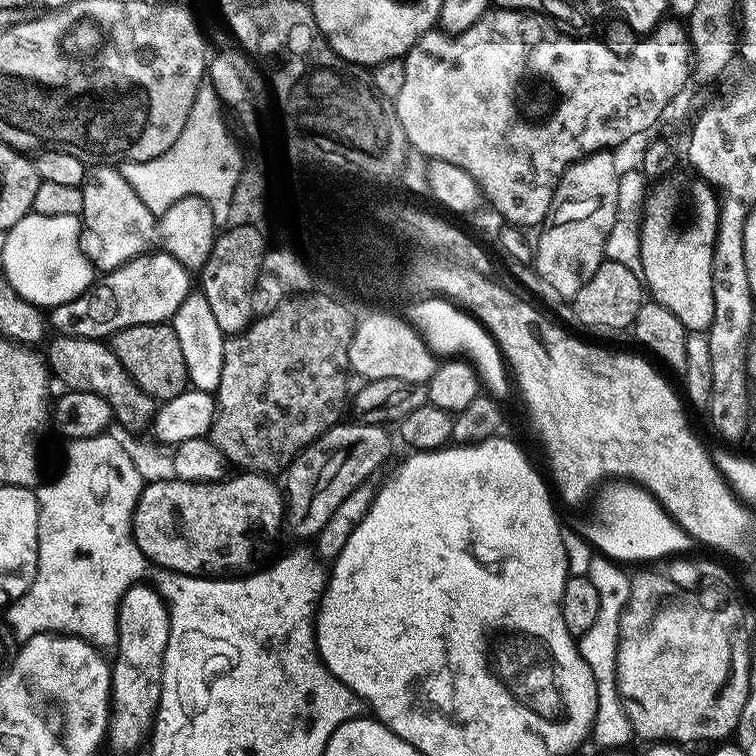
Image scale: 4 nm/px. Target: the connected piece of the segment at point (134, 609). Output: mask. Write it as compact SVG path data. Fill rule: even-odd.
M141 582L132 585L130 590L124 592L124 596L120 600L118 606L118 618L116 619L116 647L114 649L114 655L116 655L116 661L113 659L110 664L110 671L112 674L112 691L110 693L110 719L108 721L108 734L106 737L107 743L113 744L120 752L132 752L140 743L145 743L146 733L151 729L153 719L156 712L160 709L160 699L162 698L162 674L164 673L164 655L166 654L166 646L168 645L168 639L170 638L170 626L172 625L172 617L170 615L170 609L161 593L156 592L152 588L147 588L147 583Z

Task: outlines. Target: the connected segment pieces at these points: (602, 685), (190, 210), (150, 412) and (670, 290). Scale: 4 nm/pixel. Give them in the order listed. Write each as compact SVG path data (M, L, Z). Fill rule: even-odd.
M603 554L588 564L586 575L590 582L594 582L594 590L598 590L598 622L586 630L586 634L578 637L578 647L586 666L590 666L590 674L594 674L598 706L596 707L596 720L592 723L591 739L597 740L605 750L624 748L634 740L632 723L626 714L624 704L620 701L620 692L616 688L616 655L620 642L620 619L624 613L626 602L630 598L632 589L632 576L624 573L619 563L608 559Z
M132 187L128 192L104 192L104 196L108 196L108 200L104 200L100 208L92 208L100 228L92 232L92 212L88 212L88 222L83 226L79 238L83 255L97 271L110 272L153 248L170 254L189 270L203 267L216 237L215 213L203 199L197 196L185 197L170 206L162 216L155 218ZM112 196L116 196L116 204L112 204ZM84 235L92 236L92 240L86 240Z
M73 336L55 337L56 341L46 351L46 363L51 375L64 383L65 389L74 392L98 394L98 398L106 398L110 402L112 419L117 425L136 432L151 423L158 407L157 401L147 396L143 390L126 374L124 367L104 340L87 340Z
M677 170L659 177L644 197L644 213L640 218L640 257L644 271L642 280L651 299L666 306L666 310L670 310L670 314L674 314L674 318L678 318L678 322L682 322L689 333L707 333L714 318L712 259L716 231L720 225L720 204L712 185L692 176L687 176L683 170Z

